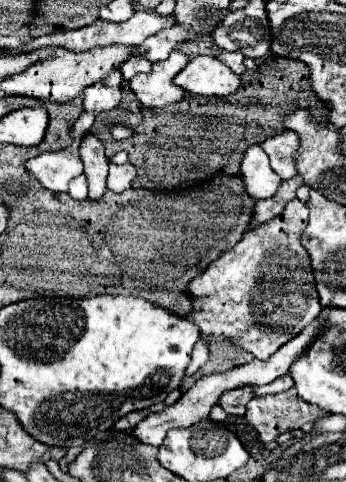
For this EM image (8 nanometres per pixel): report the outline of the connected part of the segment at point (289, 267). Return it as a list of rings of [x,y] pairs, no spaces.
[[[296,198],[272,222],[244,232],[242,240],[234,248],[222,252],[222,256],[202,272],[202,276],[194,278],[186,286],[186,294],[192,298],[192,312],[186,314],[186,318],[198,326],[200,338],[208,342],[230,342],[240,350],[254,354],[258,360],[268,360],[282,344],[292,340],[320,314],[322,306],[318,304],[310,258],[300,244],[300,234],[306,224],[308,206]]]

